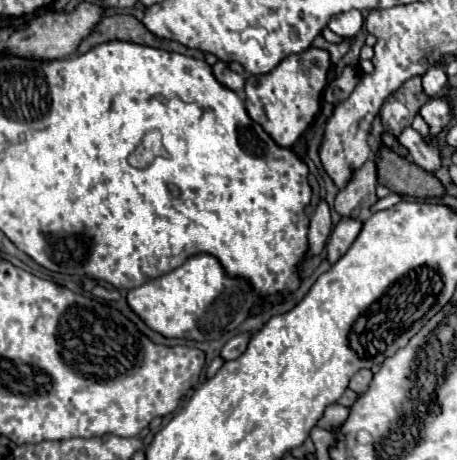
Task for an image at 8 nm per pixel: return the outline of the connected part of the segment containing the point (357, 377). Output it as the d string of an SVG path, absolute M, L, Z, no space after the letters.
M358 370L358 374L354 374L354 378L350 380L350 388L356 394L362 394L368 388L370 380L372 380L372 372L370 370Z

